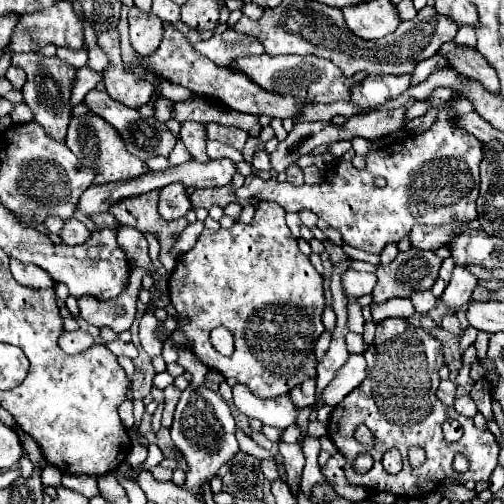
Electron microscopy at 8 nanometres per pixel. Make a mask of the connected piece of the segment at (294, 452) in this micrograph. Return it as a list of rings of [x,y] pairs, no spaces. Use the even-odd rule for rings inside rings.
[[[279,443],[279,451],[285,459],[285,469],[287,469],[287,485],[291,489],[291,493],[297,497],[299,493],[299,483],[301,483],[301,471],[305,467],[305,457],[301,451],[299,443]]]

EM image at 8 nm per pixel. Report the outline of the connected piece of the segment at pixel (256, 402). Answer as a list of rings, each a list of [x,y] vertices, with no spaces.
[[[235,383],[233,401],[235,401],[235,407],[243,415],[251,419],[259,419],[263,425],[271,425],[277,429],[285,429],[293,425],[297,419],[297,409],[293,409],[293,401],[289,401],[289,395],[273,397],[273,399],[259,399],[245,385]]]

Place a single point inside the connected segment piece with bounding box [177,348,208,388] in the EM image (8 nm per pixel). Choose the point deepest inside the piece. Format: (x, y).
(188, 362)

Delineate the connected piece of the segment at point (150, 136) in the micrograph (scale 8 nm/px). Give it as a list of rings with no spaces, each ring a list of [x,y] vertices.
[[[97,89],[89,91],[87,97],[85,97],[85,103],[87,103],[87,109],[89,109],[89,111],[93,111],[93,113],[99,115],[99,117],[103,117],[107,123],[111,123],[111,125],[119,131],[121,139],[125,141],[127,151],[129,151],[131,155],[139,157],[141,161],[147,161],[149,157],[157,157],[157,155],[169,157],[171,149],[173,149],[175,143],[177,143],[177,137],[165,127],[165,123],[157,121],[155,117],[143,117],[137,109],[129,109],[129,107],[121,105],[119,101],[113,101],[107,91],[97,91]]]

